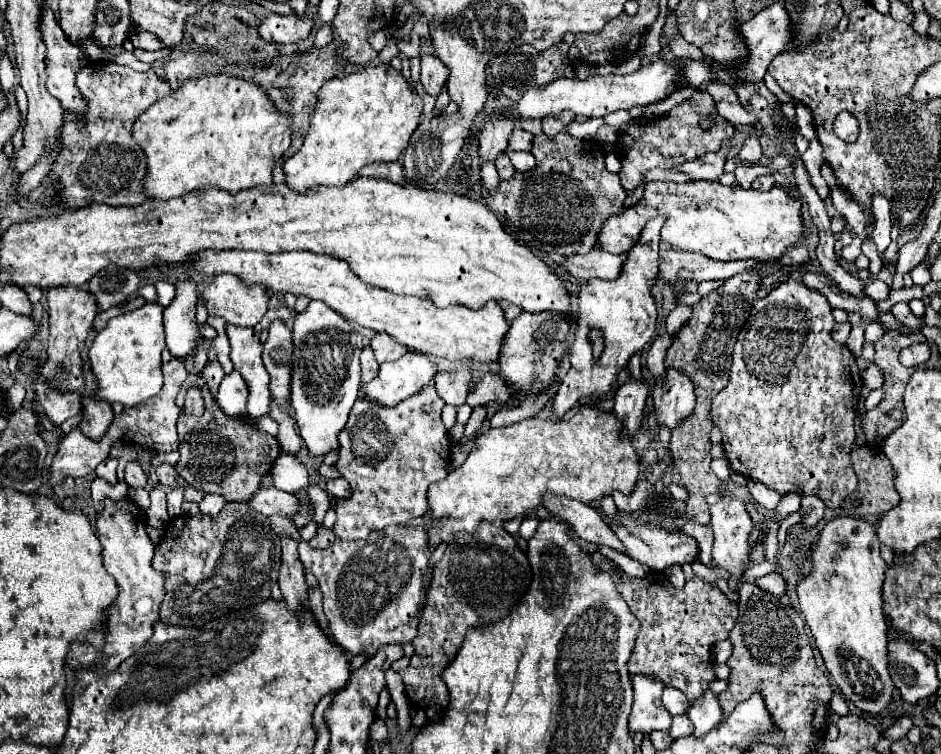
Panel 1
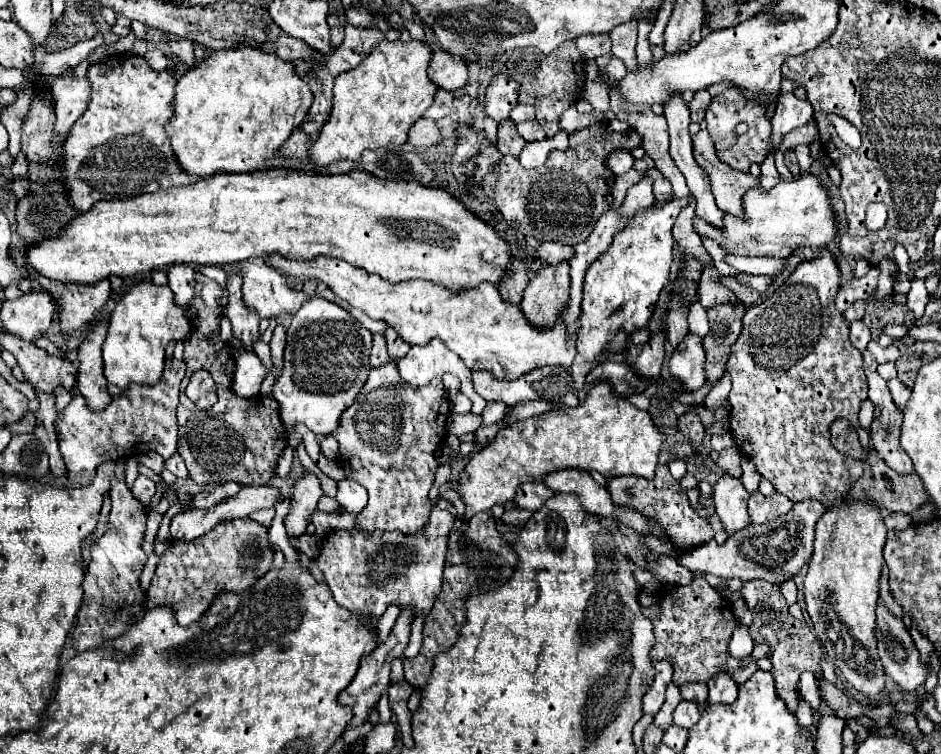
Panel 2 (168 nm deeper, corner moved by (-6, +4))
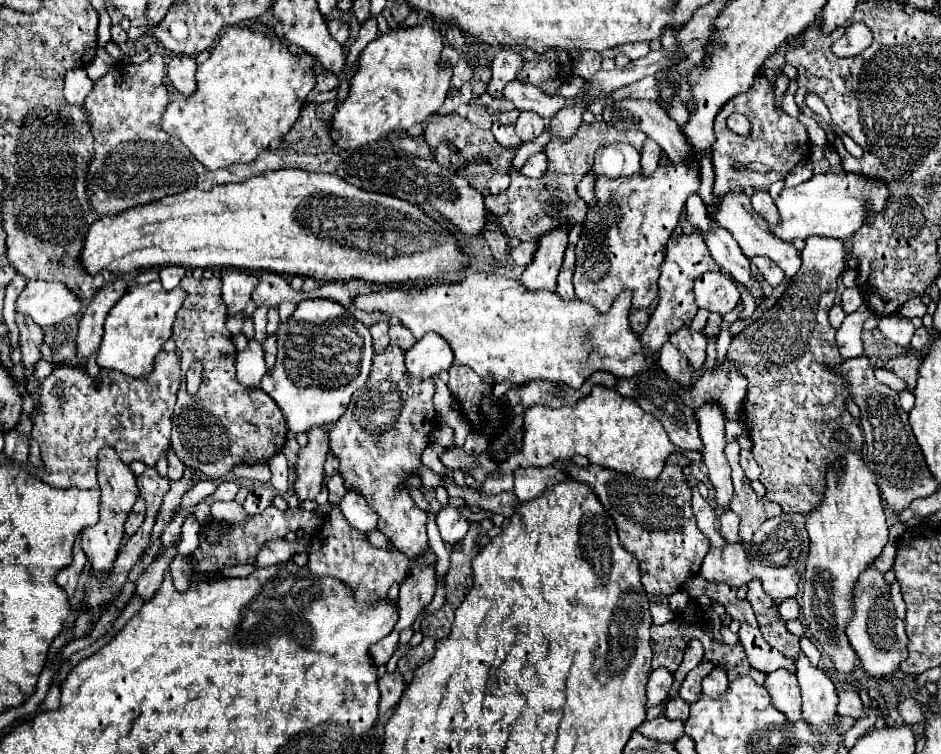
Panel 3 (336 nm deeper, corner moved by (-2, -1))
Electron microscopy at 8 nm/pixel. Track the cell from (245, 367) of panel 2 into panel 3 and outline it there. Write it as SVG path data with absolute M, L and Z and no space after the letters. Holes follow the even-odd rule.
M249 339L247 347L237 353L235 367L237 367L239 383L245 387L257 389L261 385L261 377L267 373L261 343L257 343L255 339Z

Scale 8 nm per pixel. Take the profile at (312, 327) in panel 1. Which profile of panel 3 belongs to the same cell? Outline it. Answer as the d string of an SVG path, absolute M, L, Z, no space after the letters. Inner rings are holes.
M331 299L301 301L295 313L279 325L277 347L275 367L261 379L261 389L275 399L293 433L335 423L371 371L373 343L369 329Z

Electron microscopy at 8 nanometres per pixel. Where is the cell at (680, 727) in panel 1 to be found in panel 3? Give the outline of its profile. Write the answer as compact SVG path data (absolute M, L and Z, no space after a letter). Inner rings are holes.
M669 697L667 705L665 705L665 717L667 719L679 719L679 721L687 721L689 717L689 705L681 699L681 697Z

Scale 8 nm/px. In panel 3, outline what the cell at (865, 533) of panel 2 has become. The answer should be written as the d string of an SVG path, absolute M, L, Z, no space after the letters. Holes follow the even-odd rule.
M847 451L833 467L829 467L823 499L807 513L805 529L811 539L801 597L807 631L815 645L831 657L837 671L851 675L859 665L857 653L851 649L845 635L845 625L853 617L853 585L861 571L877 559L889 539L885 509L875 485L875 475L867 469L861 453Z

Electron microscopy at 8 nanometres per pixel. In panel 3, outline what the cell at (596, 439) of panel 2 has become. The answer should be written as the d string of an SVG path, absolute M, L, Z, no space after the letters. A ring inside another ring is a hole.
M597 385L585 399L579 399L571 407L531 407L525 413L521 449L515 451L509 447L509 457L499 463L499 469L491 477L503 473L503 477L509 479L509 487L513 487L511 477L517 467L547 467L555 461L583 455L595 465L621 473L633 473L637 479L657 479L663 471L665 459L677 451L679 449L661 427L661 421L647 415L635 399Z

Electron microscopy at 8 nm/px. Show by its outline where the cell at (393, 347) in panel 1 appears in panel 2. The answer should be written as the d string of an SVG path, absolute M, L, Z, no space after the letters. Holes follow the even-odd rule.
M393 328L385 330L385 340L387 340L387 350L389 350L391 360L403 358L409 352L409 348L411 348L405 340L401 340L401 336Z

